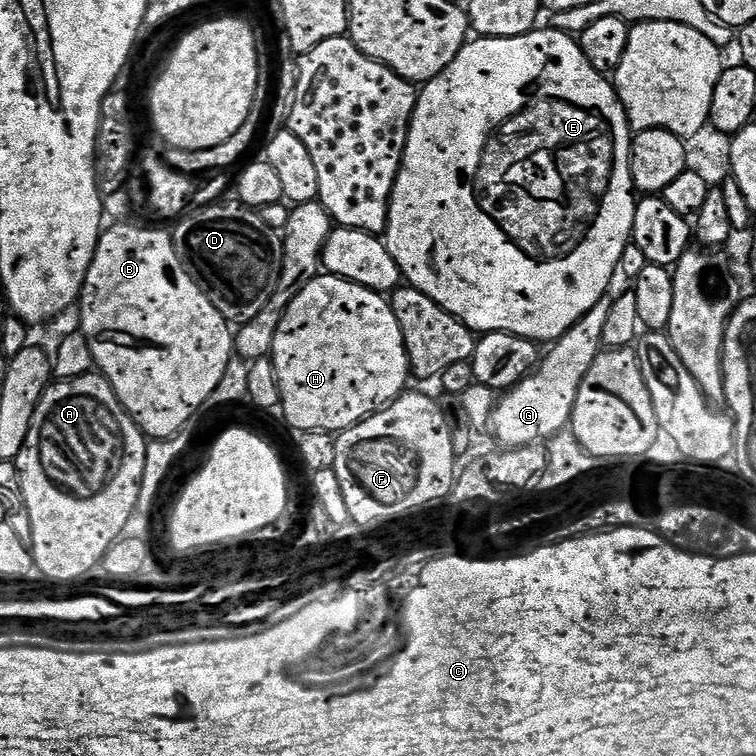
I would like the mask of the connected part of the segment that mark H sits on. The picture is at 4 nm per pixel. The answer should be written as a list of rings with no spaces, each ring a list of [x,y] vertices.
[[[317,276],[290,302],[278,334],[274,334],[270,359],[280,387],[282,411],[297,433],[344,432],[403,396],[409,387],[408,351],[391,303],[381,293],[337,276]]]

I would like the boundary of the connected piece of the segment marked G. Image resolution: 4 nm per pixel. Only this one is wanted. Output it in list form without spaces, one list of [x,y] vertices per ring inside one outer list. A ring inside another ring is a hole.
[[[611,299],[599,300],[565,336],[549,347],[552,349],[539,361],[535,371],[499,397],[490,423],[505,449],[551,441],[552,436],[569,427],[582,378],[586,378],[590,366],[602,351],[611,310]]]

